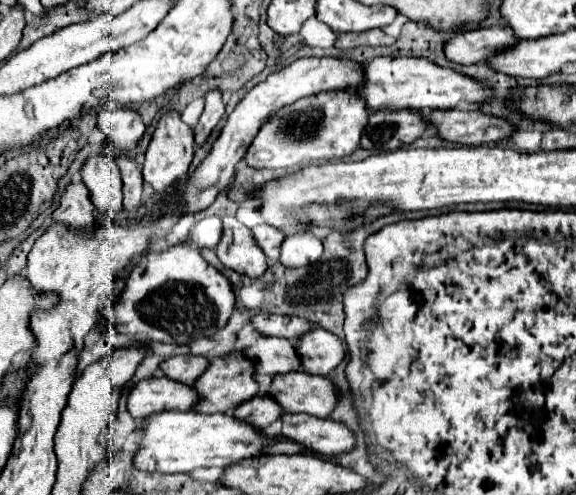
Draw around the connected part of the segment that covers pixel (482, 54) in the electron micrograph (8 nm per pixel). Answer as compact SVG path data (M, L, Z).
M507 26L475 28L447 40L443 52L447 60L455 64L477 64L513 42L517 42L517 38L513 38L513 32Z

